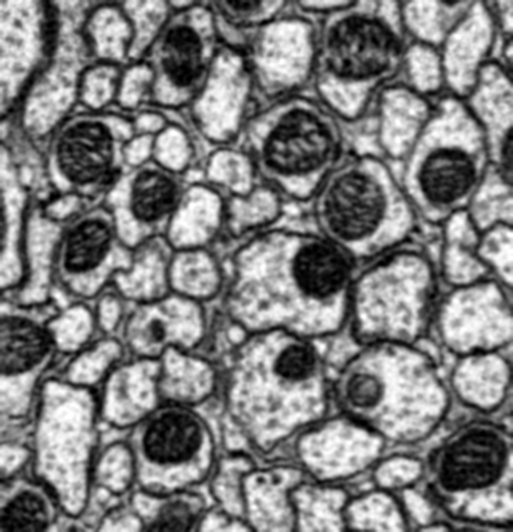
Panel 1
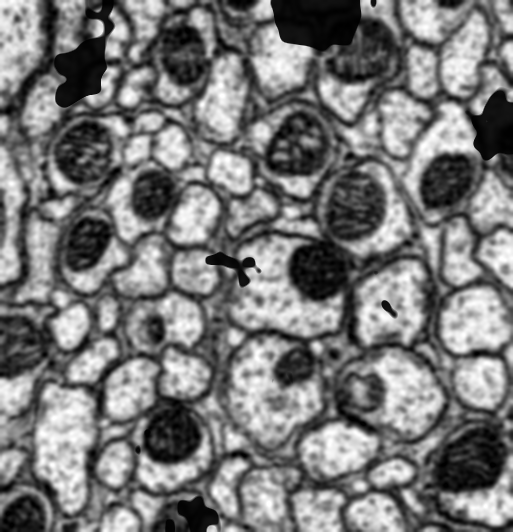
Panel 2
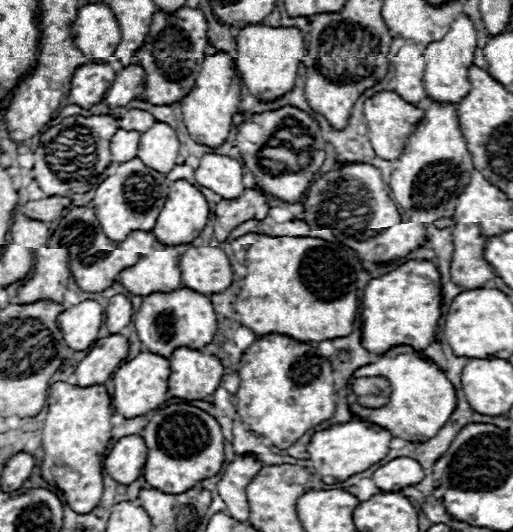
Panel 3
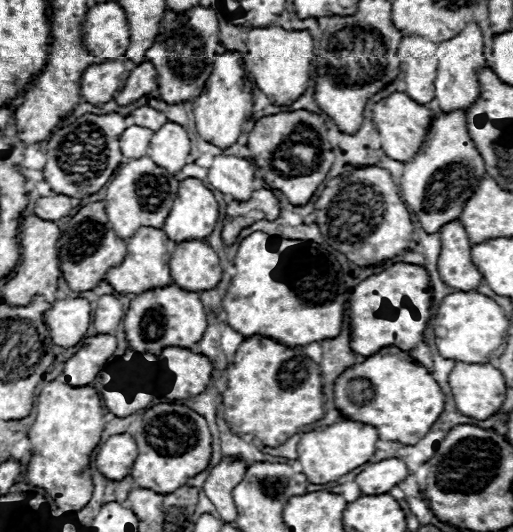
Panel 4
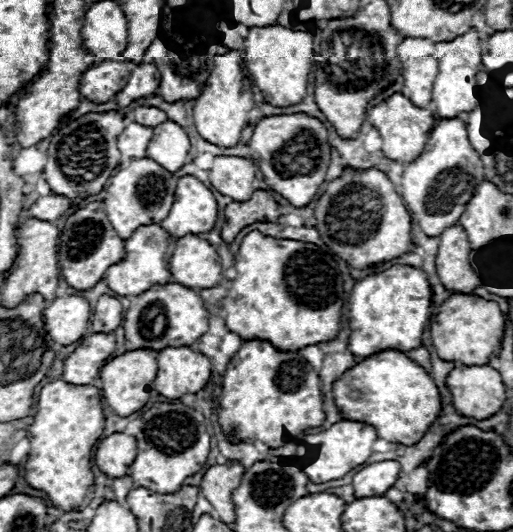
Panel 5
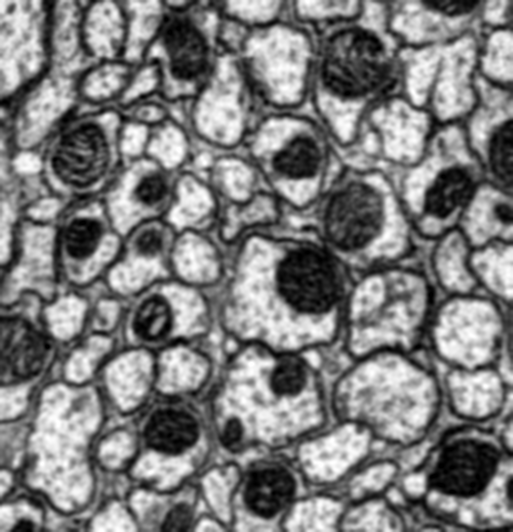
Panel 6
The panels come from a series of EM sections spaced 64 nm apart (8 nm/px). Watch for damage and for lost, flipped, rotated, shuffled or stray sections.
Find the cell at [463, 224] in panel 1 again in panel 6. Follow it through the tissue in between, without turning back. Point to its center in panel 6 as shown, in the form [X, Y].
[450, 260]

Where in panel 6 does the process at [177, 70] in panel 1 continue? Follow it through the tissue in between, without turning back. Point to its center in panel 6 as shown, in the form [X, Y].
[185, 50]

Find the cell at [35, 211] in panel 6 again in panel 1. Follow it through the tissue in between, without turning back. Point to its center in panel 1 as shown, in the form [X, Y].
[59, 209]

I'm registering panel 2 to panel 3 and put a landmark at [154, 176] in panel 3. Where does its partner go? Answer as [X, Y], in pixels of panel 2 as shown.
[165, 176]

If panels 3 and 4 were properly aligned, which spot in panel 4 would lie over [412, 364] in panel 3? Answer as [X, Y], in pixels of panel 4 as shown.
[401, 364]

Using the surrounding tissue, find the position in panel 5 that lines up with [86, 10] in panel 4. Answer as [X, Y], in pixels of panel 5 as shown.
[86, 10]

